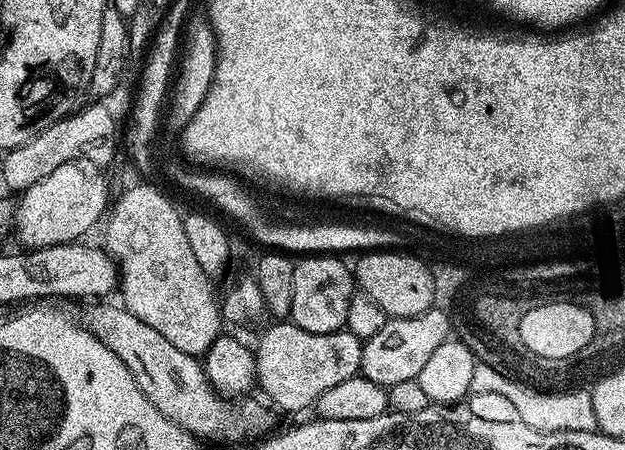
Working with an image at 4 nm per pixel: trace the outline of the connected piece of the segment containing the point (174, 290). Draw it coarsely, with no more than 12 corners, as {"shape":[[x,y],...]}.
{"shape":[[134,184],[106,215],[122,305],[173,348],[221,337],[184,215]]}

